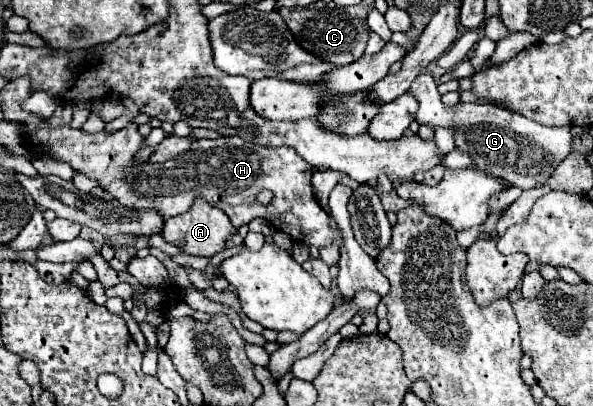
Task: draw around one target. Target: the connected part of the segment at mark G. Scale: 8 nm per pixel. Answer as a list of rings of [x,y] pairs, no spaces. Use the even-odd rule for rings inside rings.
[[[420,74],[414,78],[408,94],[418,100],[416,122],[430,128],[454,128],[456,148],[466,152],[474,164],[494,176],[508,180],[512,186],[522,190],[534,188],[538,182],[546,182],[556,166],[566,158],[570,152],[572,132],[570,126],[550,128],[542,126],[534,120],[528,120],[520,114],[514,114],[506,108],[492,106],[492,104],[464,104],[458,102],[454,106],[446,106],[442,96],[436,88],[436,82],[428,74]]]

